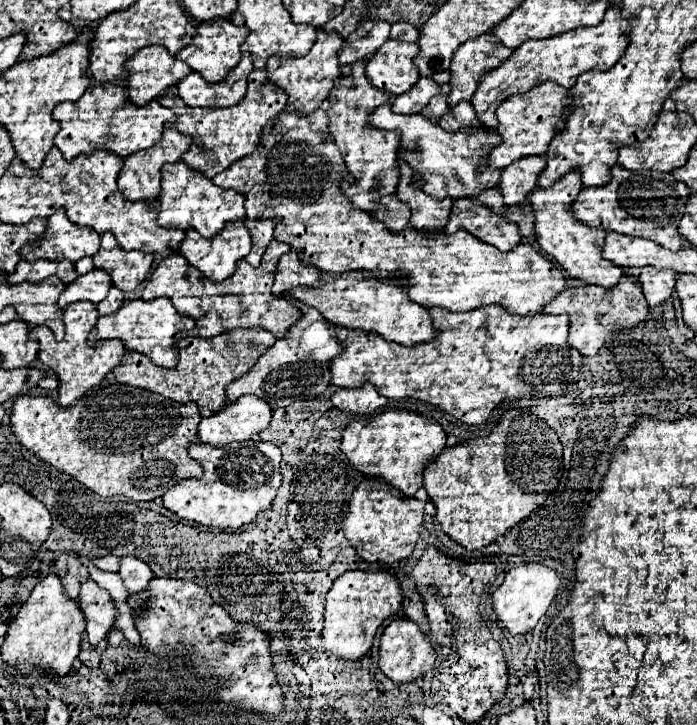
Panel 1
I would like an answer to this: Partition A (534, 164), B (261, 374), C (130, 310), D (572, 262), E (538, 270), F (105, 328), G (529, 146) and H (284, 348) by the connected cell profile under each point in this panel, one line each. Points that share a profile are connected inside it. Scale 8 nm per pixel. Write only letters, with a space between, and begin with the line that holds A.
A
B H
C F
D
E
G

